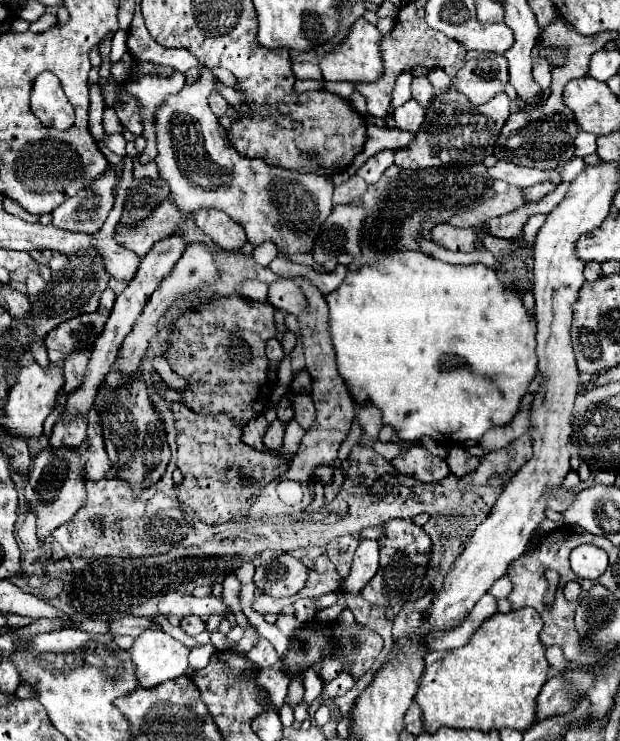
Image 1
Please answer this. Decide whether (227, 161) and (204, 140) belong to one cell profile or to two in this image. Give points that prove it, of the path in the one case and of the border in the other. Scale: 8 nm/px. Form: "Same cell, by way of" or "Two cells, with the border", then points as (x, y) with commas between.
Same cell, by way of (216, 153)

